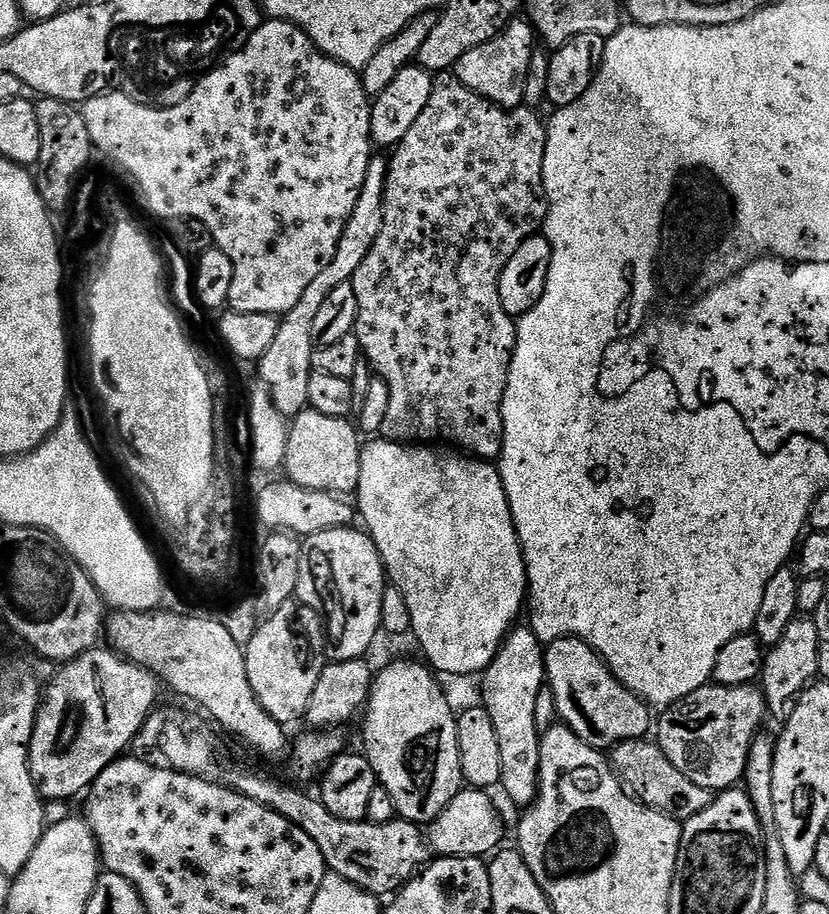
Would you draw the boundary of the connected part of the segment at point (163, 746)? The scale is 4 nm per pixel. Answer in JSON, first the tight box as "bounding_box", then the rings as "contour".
{"bounding_box":[134,708,430,898],"contour":[[[172,708],[160,711],[153,711],[148,717],[144,729],[134,741],[135,747],[157,748],[164,759],[161,761],[167,767],[233,788],[238,794],[254,798],[254,802],[274,810],[274,814],[282,814],[286,822],[298,826],[298,830],[306,830],[306,834],[314,838],[314,846],[322,850],[328,872],[338,873],[377,898],[388,898],[399,892],[429,863],[430,849],[425,829],[421,825],[399,818],[385,824],[370,824],[362,820],[346,822],[334,818],[334,814],[330,814],[330,810],[326,810],[319,799],[312,797],[311,800],[306,793],[299,792],[280,780],[271,780],[260,772],[251,772],[250,769],[235,764],[224,753],[224,744],[216,737],[217,729],[211,723],[203,724],[198,717],[191,716],[188,712],[175,712]]]}

